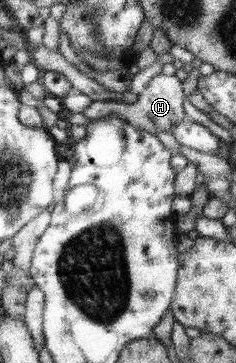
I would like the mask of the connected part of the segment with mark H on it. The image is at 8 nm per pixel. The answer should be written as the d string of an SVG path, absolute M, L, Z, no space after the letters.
M160 74L146 85L146 88L138 95L138 99L134 104L124 104L119 101L93 101L92 105L82 114L89 121L116 115L124 123L156 135L159 133L159 130L171 132L174 125L186 120L187 115L184 112L183 106L184 100L183 83Z

